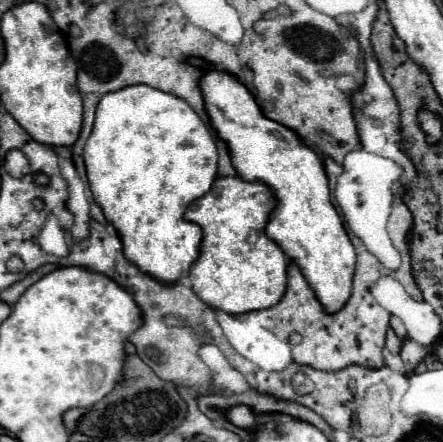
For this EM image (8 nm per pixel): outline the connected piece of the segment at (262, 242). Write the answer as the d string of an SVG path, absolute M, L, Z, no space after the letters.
M218 176L210 192L188 206L184 218L196 222L204 234L200 258L192 264L188 278L196 296L210 308L244 314L270 308L284 296L288 258L266 236L266 224L274 208L276 196L270 186L260 180L248 182L240 176Z

